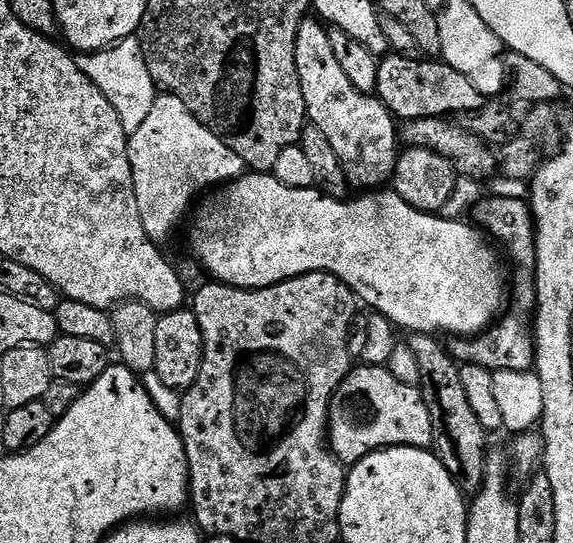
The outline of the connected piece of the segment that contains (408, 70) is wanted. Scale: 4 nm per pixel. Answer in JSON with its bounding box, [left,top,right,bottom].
[376,53,488,121]

